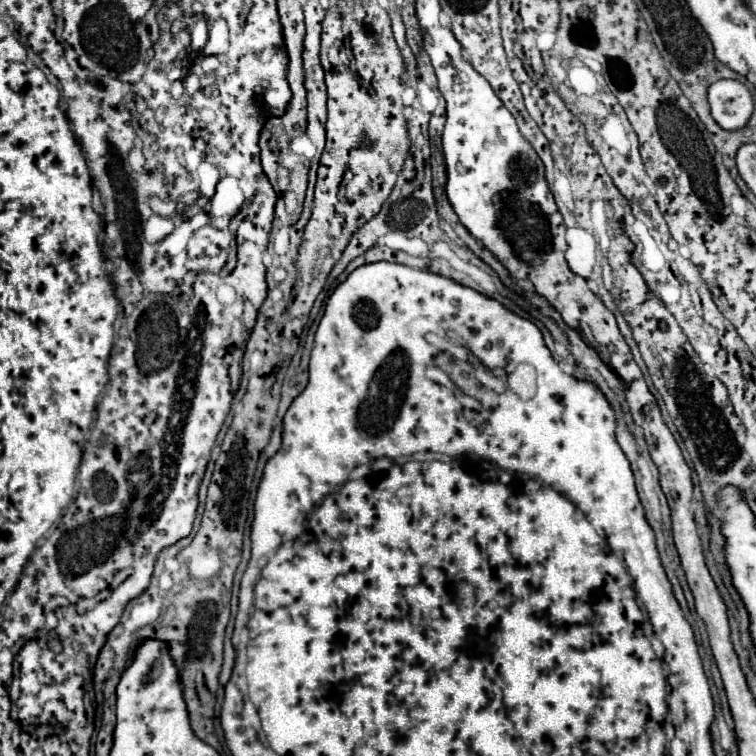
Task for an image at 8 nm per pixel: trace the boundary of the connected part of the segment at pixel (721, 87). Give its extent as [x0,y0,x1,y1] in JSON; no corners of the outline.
[708,80,754,130]

